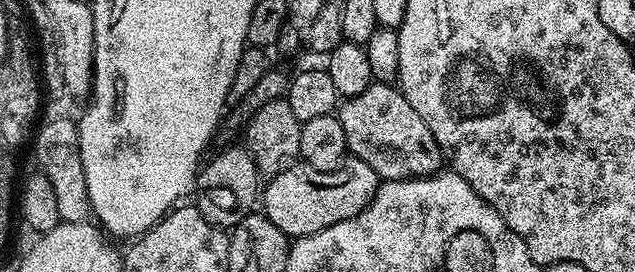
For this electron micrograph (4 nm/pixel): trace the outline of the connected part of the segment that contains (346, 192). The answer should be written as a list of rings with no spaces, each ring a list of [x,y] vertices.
[[[354,158],[344,160],[342,166],[332,172],[313,170],[313,166],[296,162],[266,181],[261,192],[261,212],[289,238],[317,234],[345,218],[361,214],[361,210],[371,205],[380,183],[381,177],[369,162]]]

